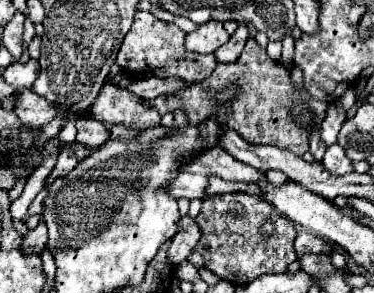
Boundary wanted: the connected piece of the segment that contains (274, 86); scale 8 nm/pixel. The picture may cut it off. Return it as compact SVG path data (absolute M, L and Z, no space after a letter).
M252 36L246 40L244 52L236 64L218 64L216 70L212 72L212 76L206 78L206 82L202 82L198 86L184 88L170 96L154 98L154 102L148 102L148 104L154 106L156 110L160 110L160 114L174 112L176 108L182 106L190 122L200 122L202 118L206 118L214 112L214 92L222 90L230 82L240 84L240 94L236 96L236 102L232 102L230 108L220 108L220 112L218 112L220 120L226 122L228 128L236 130L250 144L270 144L270 146L288 150L296 156L302 156L308 150L308 130L302 124L298 124L292 114L294 100L298 100L298 98L302 100L304 108L314 114L316 124L320 124L326 118L328 104L314 100L306 90L298 90L294 86L294 82L290 80L288 68L284 68L284 64L268 58L266 50Z

